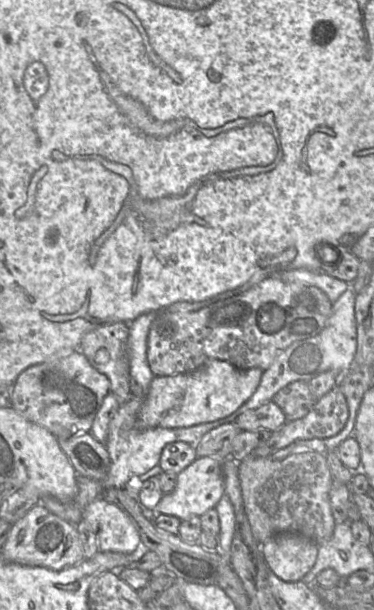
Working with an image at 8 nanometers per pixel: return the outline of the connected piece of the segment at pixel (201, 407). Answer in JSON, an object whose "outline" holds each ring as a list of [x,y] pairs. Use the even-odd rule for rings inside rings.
{"outline":[[[210,360],[192,372],[155,376],[138,412],[137,427],[186,428],[225,418],[253,395],[262,374],[260,368],[240,370],[227,361]]]}

